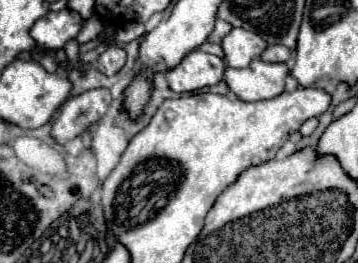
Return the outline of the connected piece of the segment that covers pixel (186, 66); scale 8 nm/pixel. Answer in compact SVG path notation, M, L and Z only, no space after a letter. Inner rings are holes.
M192 50L178 68L166 74L166 80L174 92L194 92L218 84L224 76L224 68L224 60L218 56Z

